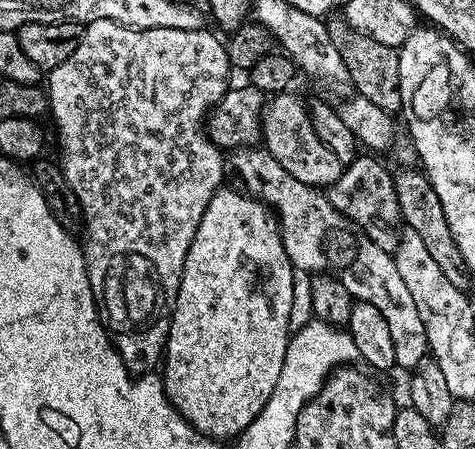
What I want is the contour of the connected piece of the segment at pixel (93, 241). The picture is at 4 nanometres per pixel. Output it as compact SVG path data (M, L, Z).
M91 20L84 25L85 33L75 46L75 54L67 58L67 62L59 62L59 66L48 69L47 95L49 97L49 112L57 123L57 132L61 135L61 157L59 163L63 174L67 178L67 186L75 190L75 198L79 198L81 219L83 221L83 251L85 265L91 282L93 297L97 303L97 310L106 328L112 333L113 345L123 362L129 367L130 373L149 374L153 368L162 363L165 350L165 339L169 337L169 327L173 317L173 307L177 301L177 291L181 275L185 269L187 250L199 230L199 222L211 202L211 198L222 187L221 179L227 172L227 160L223 157L222 149L218 148L209 139L203 121L214 104L225 97L230 87L229 72L231 65L225 45L209 33L209 30L171 30L170 28L128 28L114 20Z

